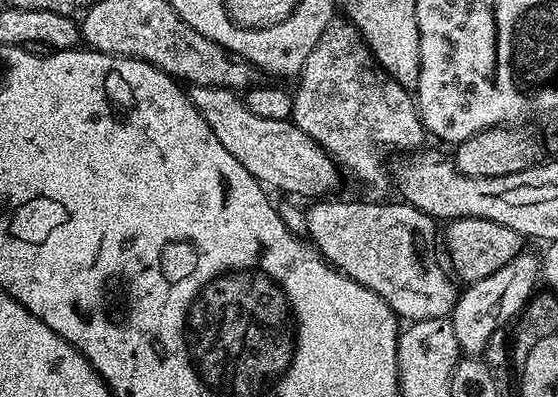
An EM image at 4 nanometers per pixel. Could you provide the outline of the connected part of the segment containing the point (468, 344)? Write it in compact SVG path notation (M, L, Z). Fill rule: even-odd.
M520 251L516 257L509 259L501 271L493 271L480 281L470 282L460 292L455 310L451 312L449 320L453 323L453 331L457 334L460 350L467 355L479 355L486 350L489 339L500 332L503 324L514 322L523 311L523 306L531 300L535 284L541 281L541 261L527 251Z

